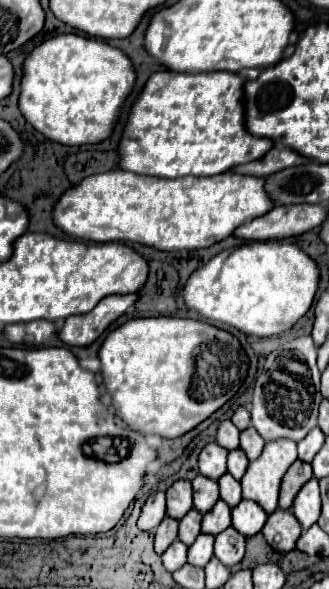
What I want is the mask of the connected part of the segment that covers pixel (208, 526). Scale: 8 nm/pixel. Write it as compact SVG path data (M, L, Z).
M220 499L208 513L202 517L202 531L210 535L218 535L230 525L230 507Z

